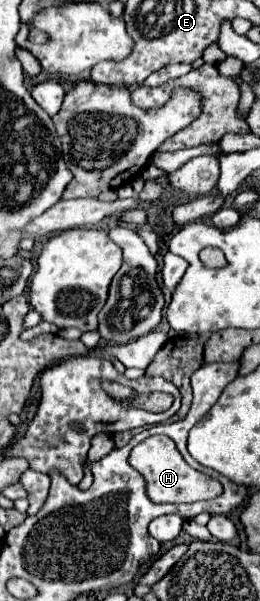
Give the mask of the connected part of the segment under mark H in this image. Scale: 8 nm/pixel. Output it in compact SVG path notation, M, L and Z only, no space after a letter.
M151 436L147 440L143 440L141 444L137 444L131 450L129 456L129 464L145 478L145 488L147 488L147 496L155 502L155 504L181 504L181 502L199 502L199 500L209 500L215 496L221 496L223 488L221 484L191 468L183 456L179 454L179 450L175 448L175 444L167 438L167 436Z

